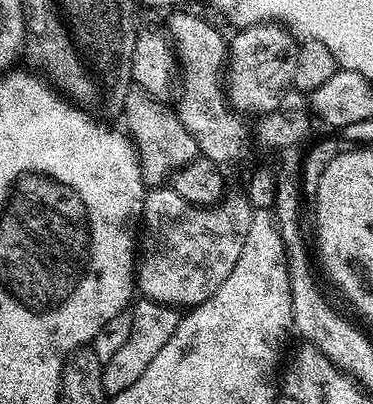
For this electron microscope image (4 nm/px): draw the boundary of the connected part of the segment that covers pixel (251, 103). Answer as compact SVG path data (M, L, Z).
M260 22L257 26L245 26L237 29L235 33L236 35L230 38L226 46L226 97L228 99L228 105L244 116L247 116L247 114L263 116L270 113L271 110L281 109L285 105L284 97L287 96L288 89L291 91L294 86L294 64L298 64L298 56L296 55L297 39L289 31L285 30L283 26L275 22Z

